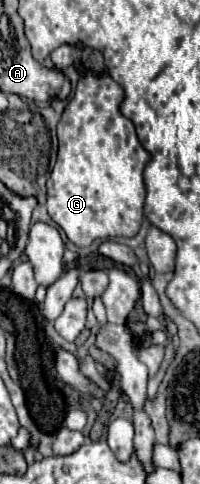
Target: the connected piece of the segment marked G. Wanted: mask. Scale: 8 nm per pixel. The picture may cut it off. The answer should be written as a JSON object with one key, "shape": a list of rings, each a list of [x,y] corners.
{"shape":[[[104,72],[100,76],[94,76],[94,74],[86,74],[78,80],[78,86],[74,90],[74,96],[68,100],[64,112],[62,112],[62,118],[58,122],[58,140],[60,140],[60,146],[58,146],[58,160],[52,168],[52,174],[48,178],[48,184],[46,184],[46,190],[48,190],[48,214],[50,218],[64,230],[64,234],[68,236],[68,240],[74,244],[74,246],[90,246],[94,240],[106,240],[106,238],[120,238],[120,236],[136,236],[138,230],[140,230],[140,224],[142,224],[142,218],[144,218],[144,212],[142,212],[142,206],[144,206],[144,194],[146,194],[146,188],[144,188],[144,178],[142,178],[142,172],[146,168],[146,164],[150,162],[150,154],[144,150],[144,146],[138,142],[138,136],[136,136],[136,130],[134,130],[134,124],[124,118],[120,114],[120,102],[124,98],[124,90]]]}

